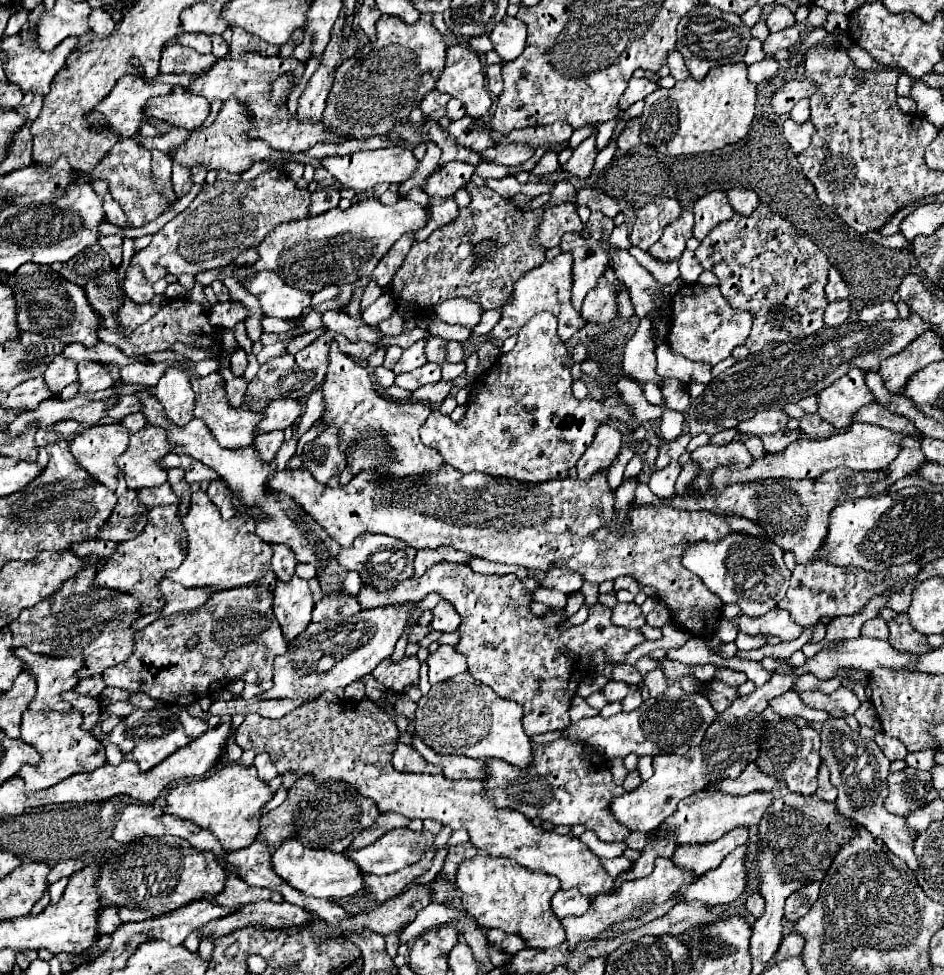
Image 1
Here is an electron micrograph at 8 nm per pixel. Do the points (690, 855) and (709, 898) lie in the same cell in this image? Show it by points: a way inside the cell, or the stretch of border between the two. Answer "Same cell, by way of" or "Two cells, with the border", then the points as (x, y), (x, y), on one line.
Two cells, with the border (695, 878), (709, 870), (718, 868), (727, 854), (736, 850), (739, 846), (746, 845)

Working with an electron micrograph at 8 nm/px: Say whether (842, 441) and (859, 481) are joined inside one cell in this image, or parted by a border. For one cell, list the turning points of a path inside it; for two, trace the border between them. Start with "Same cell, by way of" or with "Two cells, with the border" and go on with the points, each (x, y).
Two cells, with the border (772, 479), (815, 479), (819, 478), (821, 474), (835, 470), (838, 467), (847, 467), (854, 471), (878, 471)

